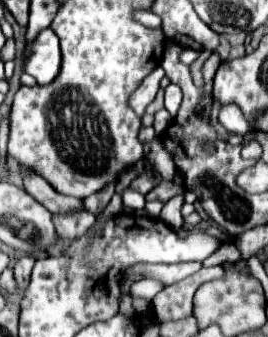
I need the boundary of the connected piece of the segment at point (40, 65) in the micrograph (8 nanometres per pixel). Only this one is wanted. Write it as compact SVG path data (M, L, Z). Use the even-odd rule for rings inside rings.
M47 28L39 38L35 40L31 62L27 64L27 74L31 74L39 84L47 84L59 74L59 62L61 62L61 50L59 50L59 38Z

